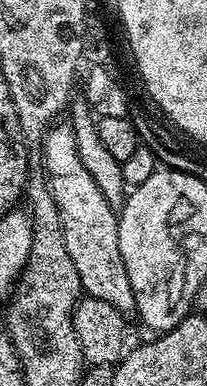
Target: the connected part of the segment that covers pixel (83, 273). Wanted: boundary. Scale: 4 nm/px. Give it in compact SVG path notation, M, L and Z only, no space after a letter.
M58 122L46 133L40 145L44 175L50 185L50 192L56 198L56 206L60 210L60 222L64 230L64 246L68 246L68 258L72 258L72 266L76 266L76 274L80 274L82 291L92 298L100 298L100 302L108 302L108 306L116 306L124 314L134 312L134 291L132 282L128 282L128 270L124 270L124 258L120 258L120 234L118 233L118 212L108 206L108 198L100 194L100 186L92 182L92 174L88 174L84 162L80 162L80 150L76 150L76 134L69 123Z

